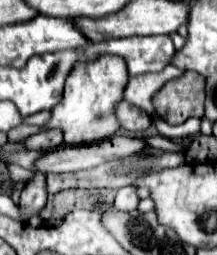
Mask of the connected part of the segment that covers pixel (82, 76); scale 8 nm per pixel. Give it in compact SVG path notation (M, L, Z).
M102 55L100 59L96 59L96 63L88 61L76 63L76 67L72 67L72 75L68 75L66 79L64 97L60 105L52 109L52 119L46 127L62 129L66 145L86 145L112 137L120 127L114 115L114 105L122 101L126 83L128 83L126 63L116 55Z

